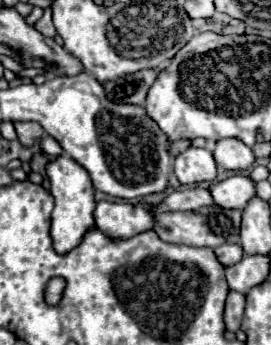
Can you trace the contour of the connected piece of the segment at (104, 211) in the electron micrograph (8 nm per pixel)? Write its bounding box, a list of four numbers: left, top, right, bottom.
[94,201,152,241]

